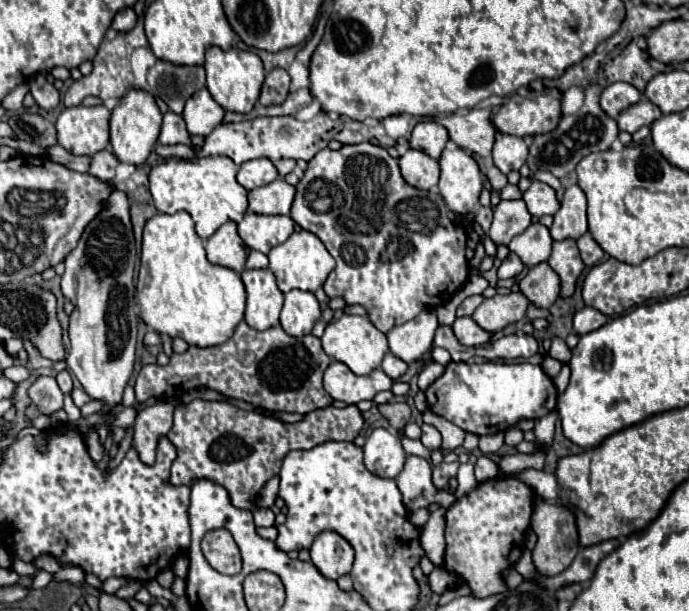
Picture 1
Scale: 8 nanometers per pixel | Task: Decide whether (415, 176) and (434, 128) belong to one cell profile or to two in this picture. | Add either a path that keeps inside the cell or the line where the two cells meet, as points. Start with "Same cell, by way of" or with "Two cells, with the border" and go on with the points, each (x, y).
Two cells, with the border (407, 147), (421, 150), (422, 152), (428, 154), (430, 158), (437, 159)

